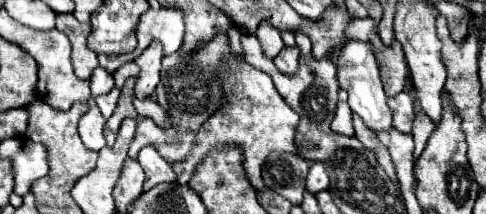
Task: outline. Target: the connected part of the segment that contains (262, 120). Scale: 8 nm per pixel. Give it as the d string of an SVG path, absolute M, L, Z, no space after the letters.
M230 57L230 65L222 69L226 75L226 105L202 125L196 137L196 149L190 151L188 159L182 163L174 163L174 171L178 175L178 183L188 183L194 177L196 165L204 161L210 151L224 151L224 149L240 149L242 151L242 167L246 171L246 179L254 191L262 191L264 183L258 183L258 169L266 159L266 149L282 149L286 153L300 155L300 147L296 145L296 125L298 113L294 113L286 101L278 95L272 85L272 79L254 69L252 65L242 65L242 61Z

